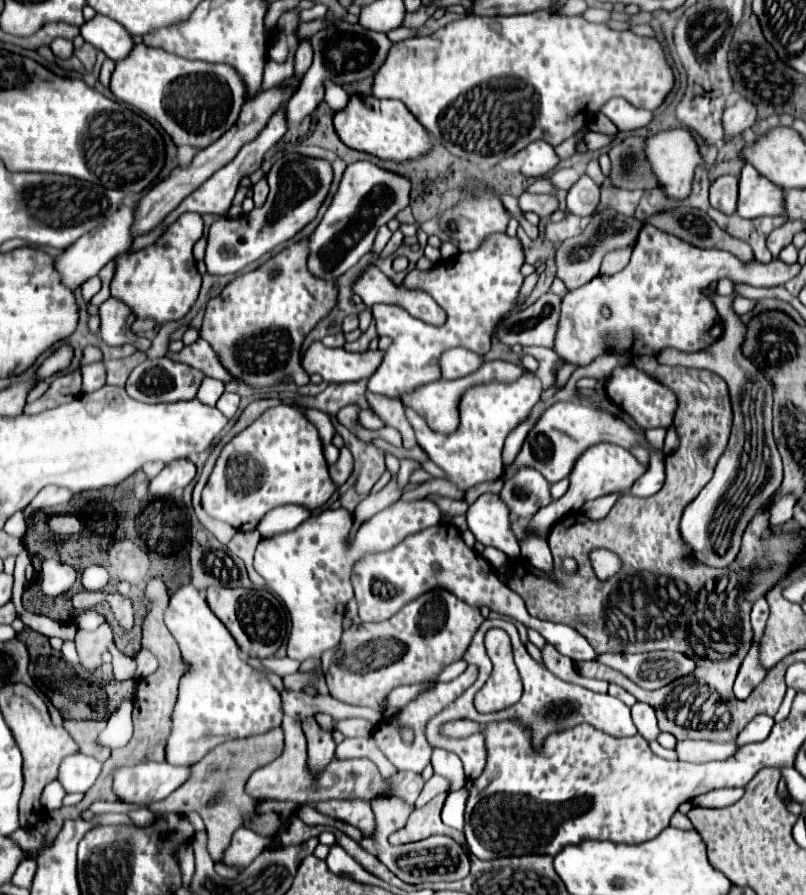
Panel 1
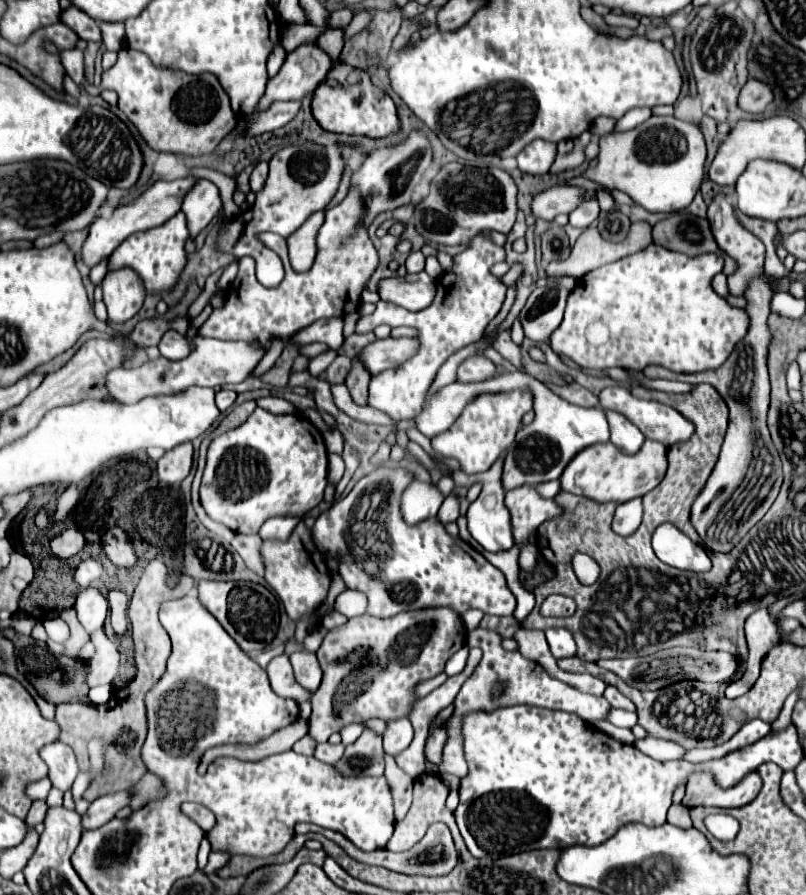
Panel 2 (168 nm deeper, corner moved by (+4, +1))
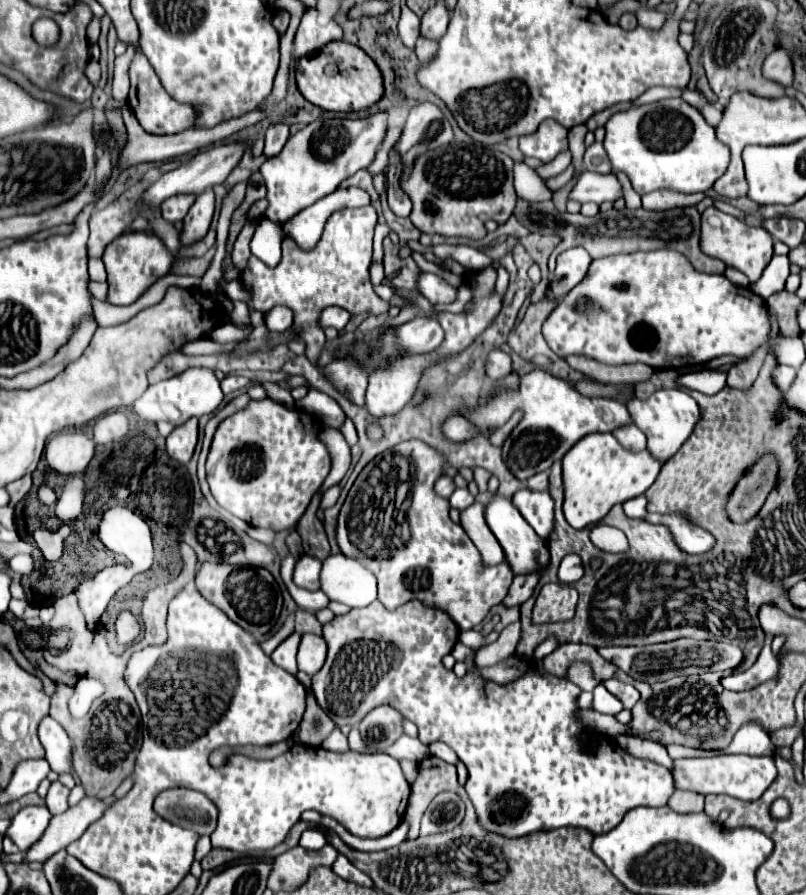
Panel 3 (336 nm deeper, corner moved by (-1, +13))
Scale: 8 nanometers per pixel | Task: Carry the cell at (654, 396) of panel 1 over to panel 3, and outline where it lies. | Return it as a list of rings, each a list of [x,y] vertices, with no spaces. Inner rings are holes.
[[[680,388],[658,390],[646,400],[632,398],[632,400],[626,402],[626,408],[630,412],[632,422],[646,434],[648,450],[660,462],[666,462],[668,458],[672,458],[680,450],[680,446],[690,438],[696,422],[700,420],[700,408],[698,408],[696,400],[690,394],[686,394],[684,390],[680,390]]]

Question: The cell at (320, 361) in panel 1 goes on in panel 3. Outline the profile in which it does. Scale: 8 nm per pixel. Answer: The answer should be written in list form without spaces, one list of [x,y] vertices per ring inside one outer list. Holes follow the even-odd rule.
[[[416,316],[396,330],[396,344],[402,354],[424,354],[440,346],[444,330],[436,318]]]

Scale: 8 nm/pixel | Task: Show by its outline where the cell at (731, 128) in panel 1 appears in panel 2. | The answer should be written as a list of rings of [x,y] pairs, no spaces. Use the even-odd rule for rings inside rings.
[[[749,78],[747,84],[745,84],[743,90],[741,90],[739,106],[741,106],[743,110],[747,110],[747,112],[759,114],[759,112],[763,112],[771,102],[773,102],[773,92],[771,92],[771,88],[769,88],[763,80]]]

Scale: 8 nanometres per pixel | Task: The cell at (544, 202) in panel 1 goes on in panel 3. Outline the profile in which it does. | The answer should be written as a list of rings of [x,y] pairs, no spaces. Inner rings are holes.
[[[582,172],[570,192],[570,200],[576,200],[580,204],[584,204],[584,202],[602,204],[606,200],[614,202],[620,196],[622,196],[622,186],[620,186],[616,174],[612,174],[612,172],[610,174]]]

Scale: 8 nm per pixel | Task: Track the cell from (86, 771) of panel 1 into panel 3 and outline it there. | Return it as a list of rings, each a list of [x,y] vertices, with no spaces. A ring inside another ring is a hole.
[[[46,716],[40,722],[38,738],[46,750],[46,760],[48,760],[50,768],[56,774],[74,774],[72,758],[70,758],[72,756],[72,740],[66,734],[66,730],[56,720]]]

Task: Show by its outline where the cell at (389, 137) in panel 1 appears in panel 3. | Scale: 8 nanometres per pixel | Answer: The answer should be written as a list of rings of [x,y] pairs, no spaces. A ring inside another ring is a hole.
[[[344,40],[328,42],[314,56],[302,58],[296,66],[296,80],[302,96],[308,102],[330,112],[366,110],[378,100],[382,100],[384,94],[384,80],[376,62],[372,62],[372,58],[364,54],[364,50]]]

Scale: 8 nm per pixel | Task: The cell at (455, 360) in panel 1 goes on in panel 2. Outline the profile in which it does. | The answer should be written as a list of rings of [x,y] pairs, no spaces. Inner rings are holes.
[[[483,354],[471,356],[467,358],[459,370],[457,370],[457,382],[485,382],[489,378],[493,378],[495,372],[495,364],[485,358]]]

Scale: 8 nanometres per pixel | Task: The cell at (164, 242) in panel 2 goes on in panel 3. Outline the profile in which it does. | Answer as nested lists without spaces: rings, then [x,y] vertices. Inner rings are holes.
[[[178,194],[178,196],[172,196],[172,198],[168,198],[164,204],[162,204],[162,218],[166,220],[166,222],[170,222],[170,224],[176,224],[176,222],[180,222],[180,220],[184,220],[184,206],[186,206],[186,212],[188,212],[188,208],[192,206],[192,202],[194,202],[194,196],[186,196],[186,200],[184,200],[184,194]]]

